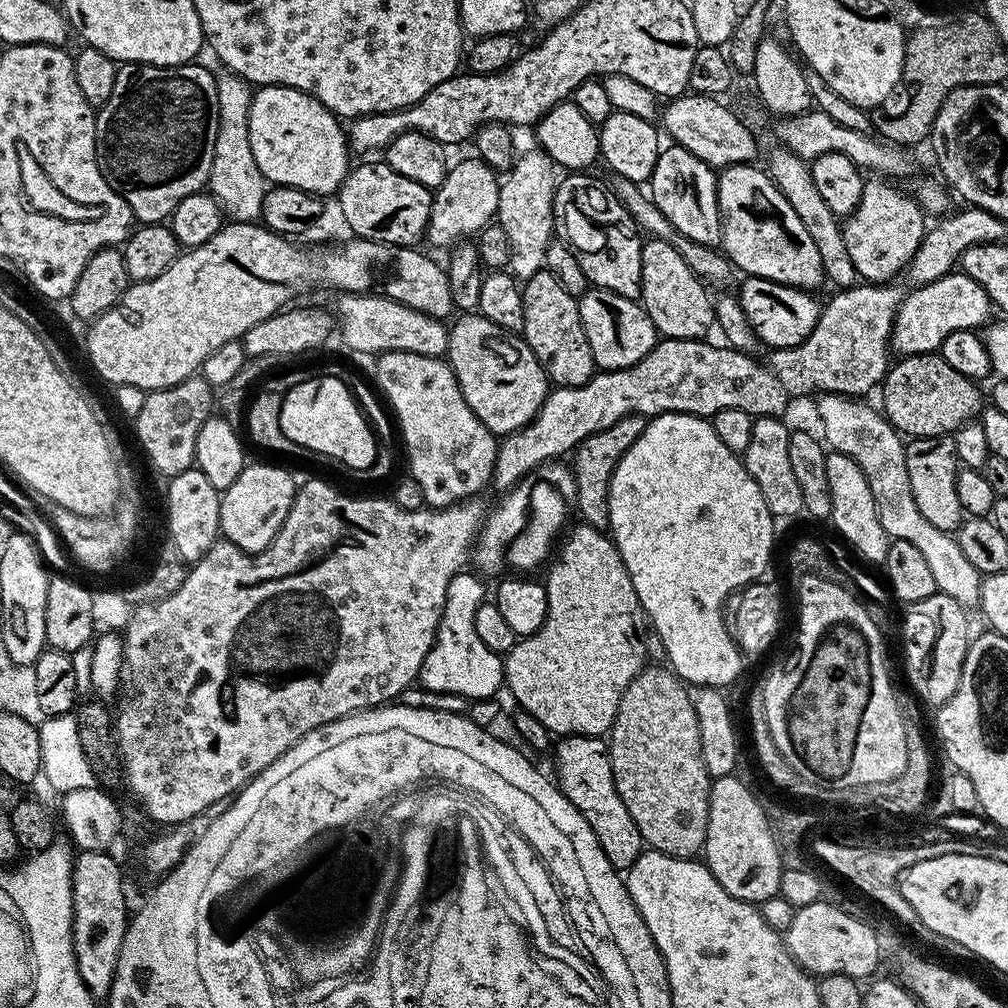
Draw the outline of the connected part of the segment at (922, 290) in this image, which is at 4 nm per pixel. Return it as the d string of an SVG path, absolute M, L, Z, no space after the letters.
M953 270L948 275L929 284L921 284L905 295L896 311L896 321L892 323L890 348L901 357L917 356L927 352L936 352L946 334L954 330L980 330L989 323L988 315L994 312L992 299L962 270Z

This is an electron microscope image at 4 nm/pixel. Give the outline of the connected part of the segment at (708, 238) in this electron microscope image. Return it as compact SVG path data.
M672 144L661 147L650 181L650 195L678 234L686 234L686 238L694 238L694 242L716 246L721 243L717 179L717 169L690 154L681 144Z

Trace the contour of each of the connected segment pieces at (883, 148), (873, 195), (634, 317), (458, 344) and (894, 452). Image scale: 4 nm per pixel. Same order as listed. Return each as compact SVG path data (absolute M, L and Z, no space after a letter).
M810 110L800 116L785 117L777 124L779 143L807 162L817 160L822 154L846 154L850 162L854 162L868 174L896 178L892 176L906 176L912 170L912 160L904 153L907 151L903 147L889 144L875 135L864 136L868 134L857 128L847 128L834 122L834 118L830 118L830 114L825 112Z
M872 178L865 183L860 205L843 221L842 229L846 251L861 281L886 284L907 269L918 246L924 240L926 213L920 208L915 195L899 192L895 183L884 178Z
M589 287L578 300L582 330L586 330L586 342L590 342L590 354L594 354L597 369L613 372L619 368L634 366L656 345L658 333L654 322L646 314L643 303L622 298L610 290Z
M479 312L463 313L457 318L459 319L456 324L449 327L446 359L467 405L474 411L475 416L493 435L506 438L510 433L524 428L536 417L537 410L544 404L550 391L550 382L537 356L521 337L498 327Z
M824 394L817 400L820 401L816 404L816 412L824 419L823 439L827 447L854 458L854 462L862 466L870 482L870 490L874 490L874 502L884 533L892 540L905 540L910 542L910 546L918 546L918 550L922 550L922 558L926 558L930 570L934 570L937 593L954 598L965 606L979 605L982 573L970 566L966 554L962 554L959 539L930 526L930 522L922 518L918 502L914 502L910 474L906 470L906 444L901 433L877 409L876 413L870 405L864 404L868 402L863 399Z

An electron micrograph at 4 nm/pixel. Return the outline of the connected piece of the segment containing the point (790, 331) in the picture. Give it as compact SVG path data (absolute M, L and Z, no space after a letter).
M748 276L738 291L741 310L745 312L753 334L759 343L769 349L796 347L820 323L821 301L816 301L811 291L803 288L791 288L788 284L779 284L761 276Z

